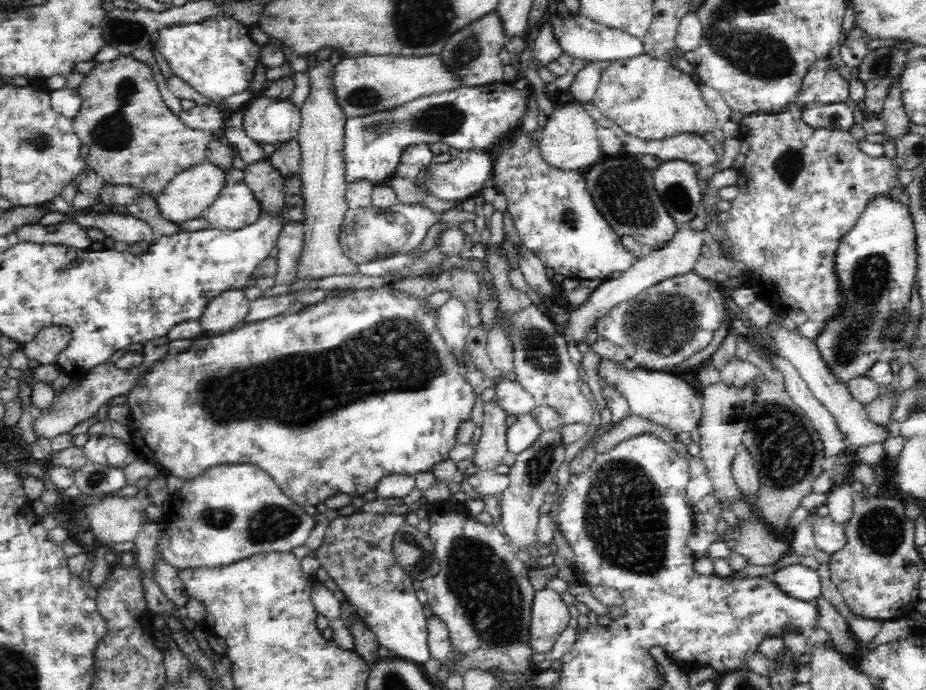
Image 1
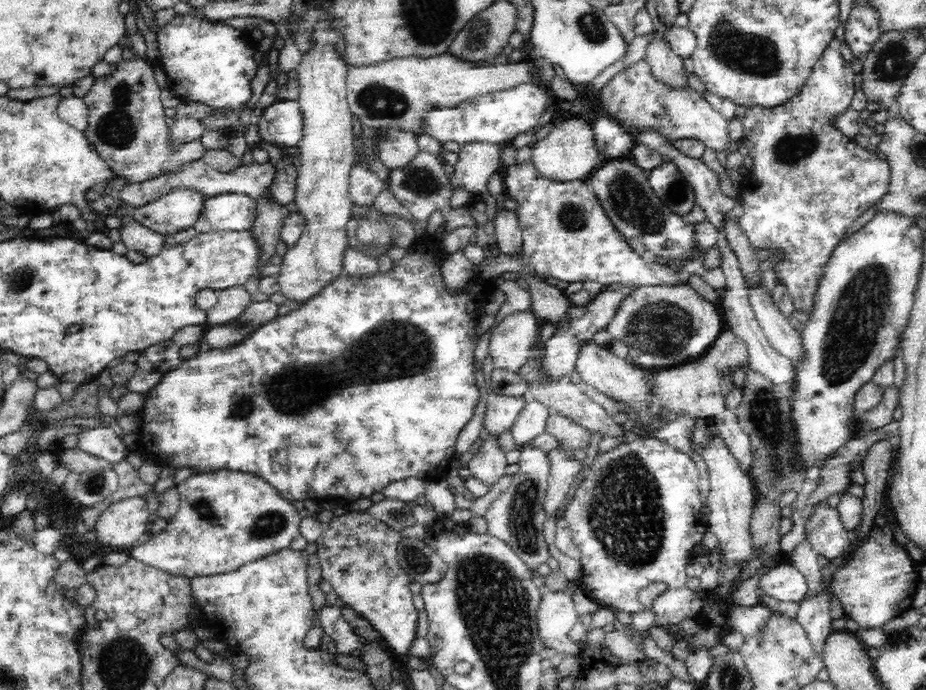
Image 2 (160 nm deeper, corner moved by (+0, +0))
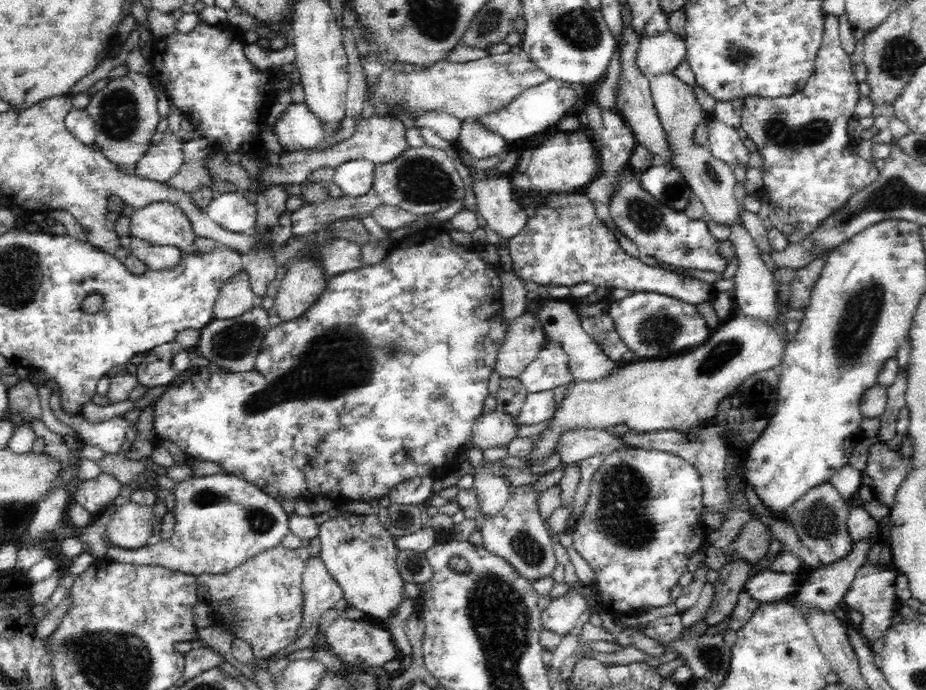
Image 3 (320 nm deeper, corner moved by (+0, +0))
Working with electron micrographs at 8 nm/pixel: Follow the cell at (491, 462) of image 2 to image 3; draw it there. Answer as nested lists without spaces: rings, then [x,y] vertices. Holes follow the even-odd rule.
[[[488,461],[488,466],[484,470],[478,470],[474,475],[473,487],[477,492],[477,504],[485,517],[498,514],[510,500],[508,483],[501,475],[498,476],[494,469],[489,468],[490,463],[493,462]]]

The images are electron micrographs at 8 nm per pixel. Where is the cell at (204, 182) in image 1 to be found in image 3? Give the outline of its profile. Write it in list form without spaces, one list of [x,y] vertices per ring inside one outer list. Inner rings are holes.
[[[154,203],[135,209],[131,216],[130,238],[142,239],[152,245],[176,246],[182,253],[192,254],[196,236],[192,222],[176,204]]]

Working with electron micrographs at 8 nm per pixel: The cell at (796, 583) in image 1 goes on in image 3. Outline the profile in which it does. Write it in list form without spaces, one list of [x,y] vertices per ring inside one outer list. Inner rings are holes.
[[[771,570],[760,571],[749,577],[743,589],[761,604],[780,602],[794,596],[802,580],[796,574],[784,574]]]

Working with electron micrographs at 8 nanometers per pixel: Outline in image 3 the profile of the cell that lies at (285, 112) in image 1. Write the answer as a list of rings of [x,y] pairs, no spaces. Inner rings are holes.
[[[292,102],[274,123],[283,152],[308,150],[326,138],[326,130],[304,102]]]

